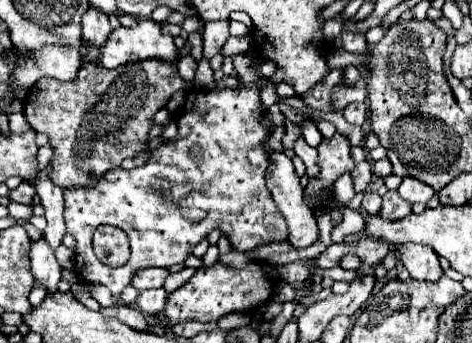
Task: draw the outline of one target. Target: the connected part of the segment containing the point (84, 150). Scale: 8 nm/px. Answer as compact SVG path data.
M185 41L185 47L179 49L173 65L167 65L167 61L137 61L121 65L113 71L99 69L99 67L81 67L75 81L71 83L59 83L51 77L41 77L27 93L23 113L29 117L29 125L37 133L49 135L49 145L53 147L53 157L49 161L51 165L51 181L59 187L71 187L71 185L95 185L103 173L109 169L115 169L123 163L125 157L135 157L143 153L147 147L147 133L153 127L151 119L153 115L167 105L169 97L175 91L184 88L177 73L177 61L185 55L189 55L191 45Z

